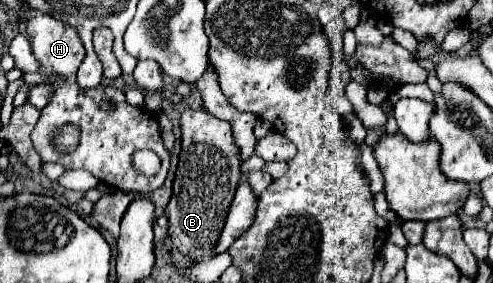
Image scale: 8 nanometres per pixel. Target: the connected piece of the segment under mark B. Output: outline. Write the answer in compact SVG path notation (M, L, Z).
M186 110L180 118L182 124L182 152L174 180L174 194L166 208L168 212L168 236L178 248L178 252L190 256L194 262L204 262L212 258L212 250L220 238L220 230L224 226L224 218L228 214L228 206L234 198L234 192L240 182L240 150L234 144L228 122L214 118L206 110Z

